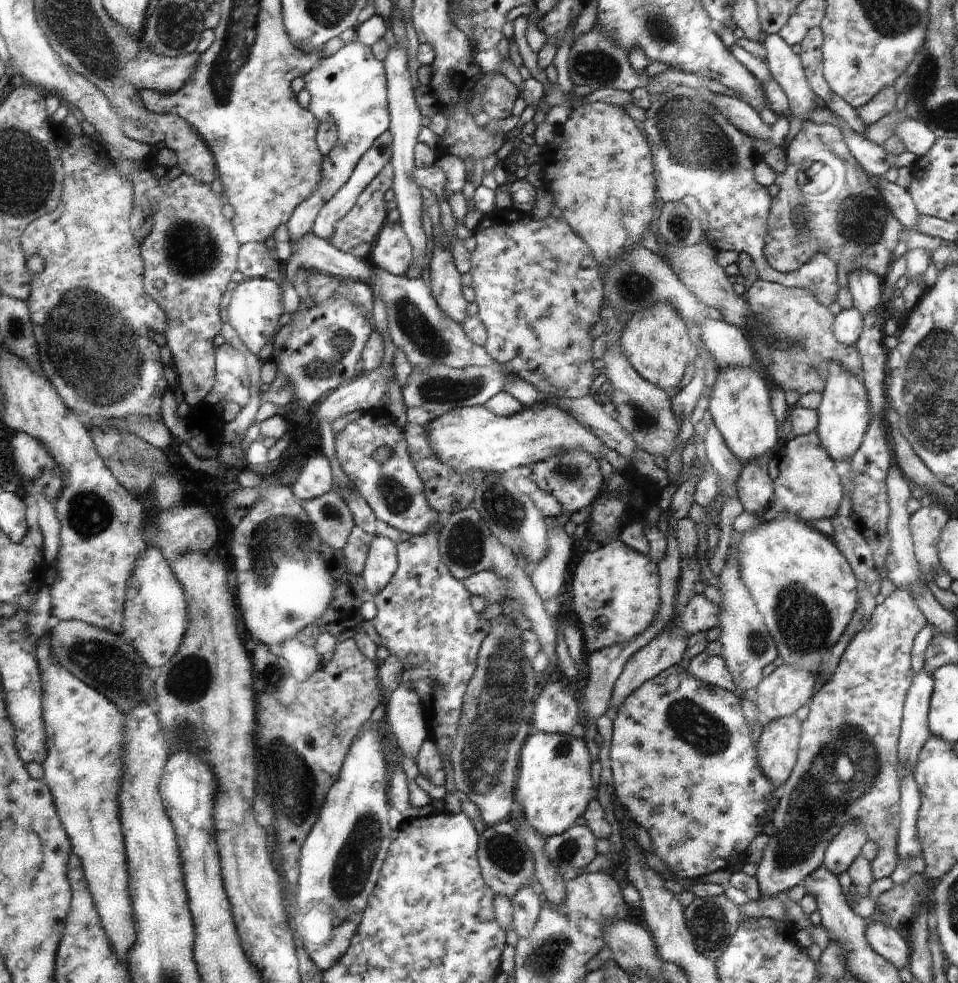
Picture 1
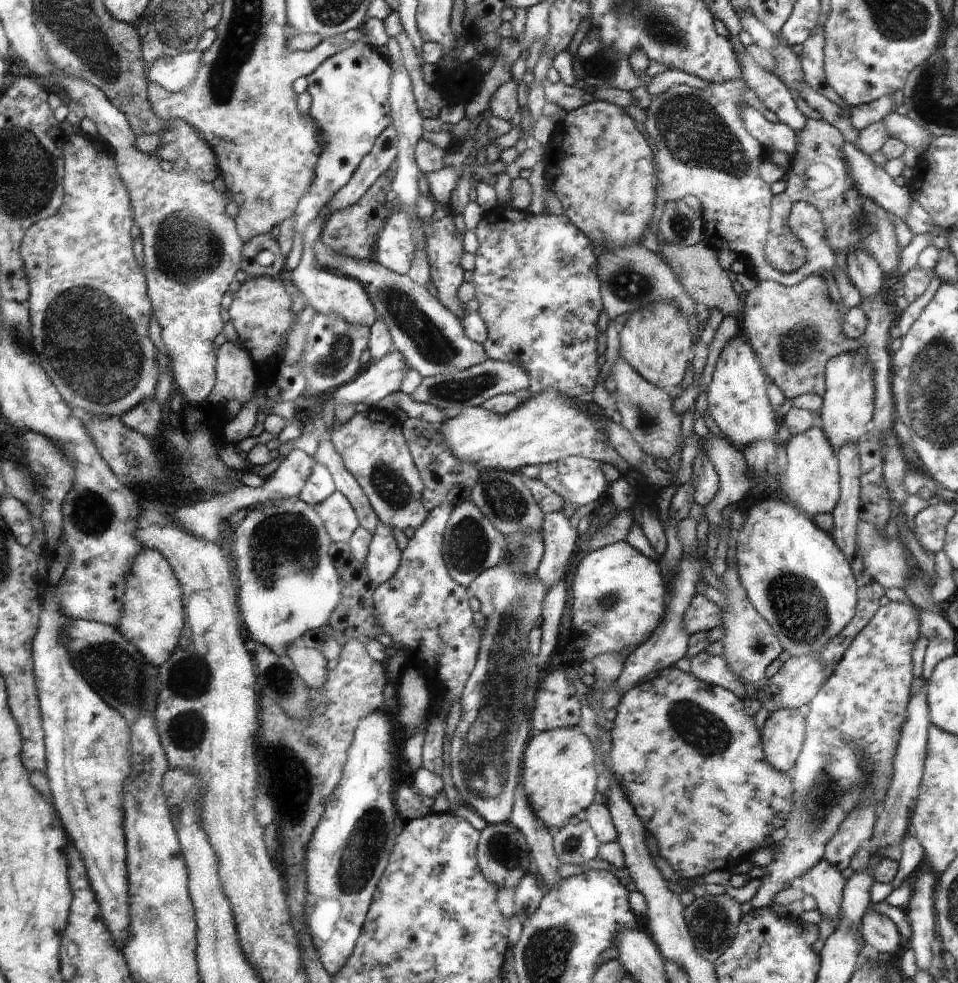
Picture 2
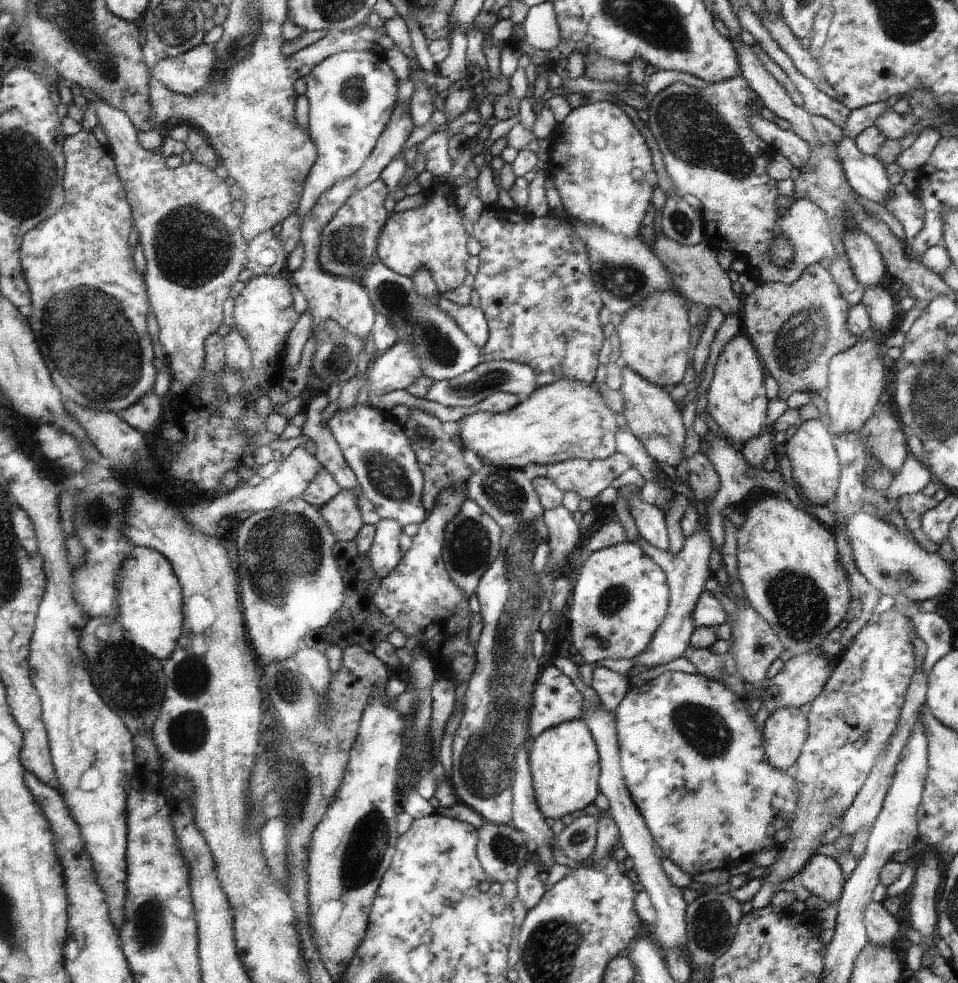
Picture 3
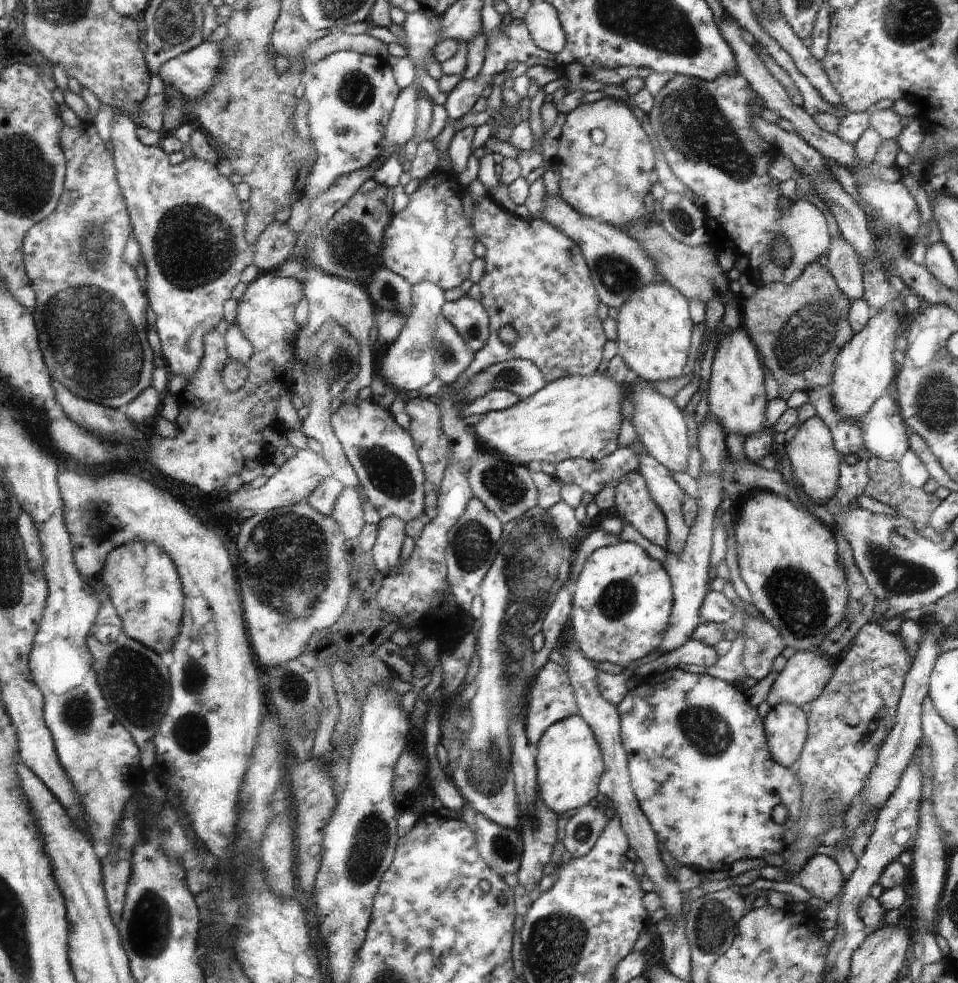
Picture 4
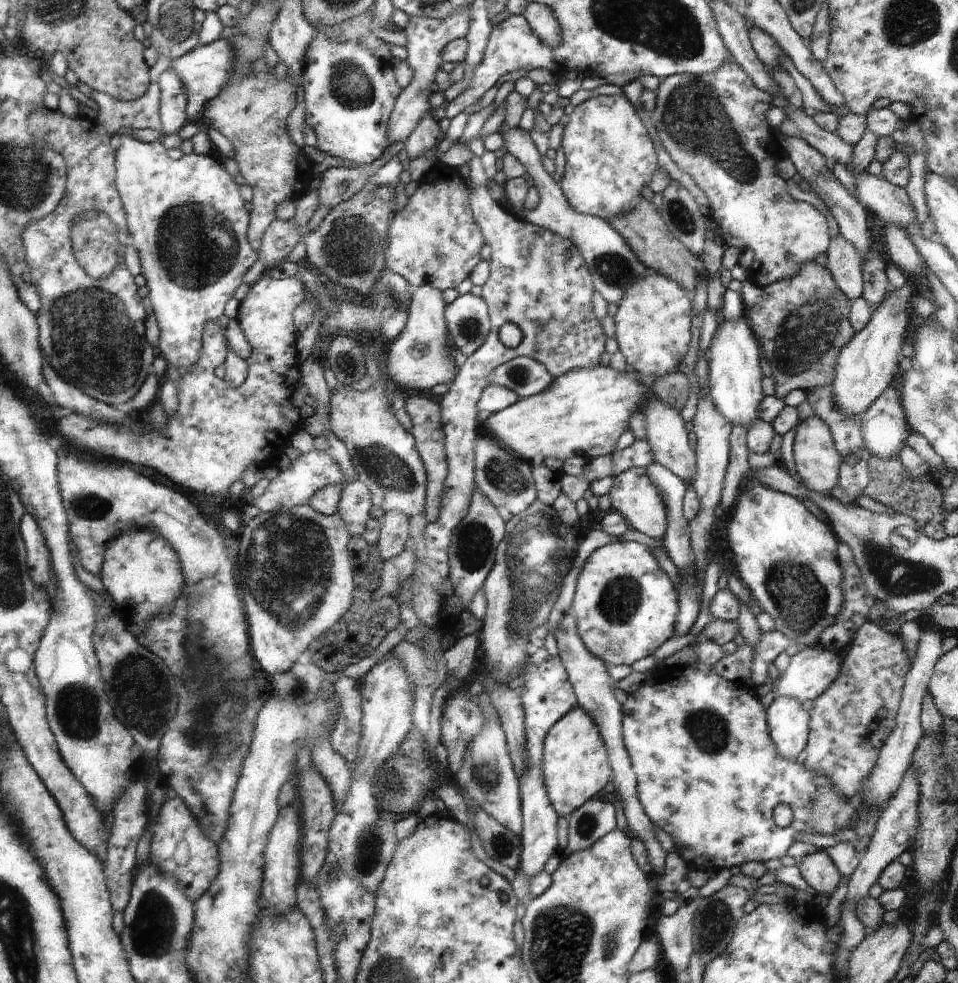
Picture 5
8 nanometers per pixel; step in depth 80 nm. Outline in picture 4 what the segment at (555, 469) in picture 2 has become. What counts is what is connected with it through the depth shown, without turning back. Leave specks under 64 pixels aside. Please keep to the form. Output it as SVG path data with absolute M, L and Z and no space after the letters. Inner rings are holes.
M620 447L610 457L600 461L585 458L571 458L560 461L554 475L560 482L574 482L596 496L602 486L610 480L621 480L629 472L638 471L641 456L634 447Z

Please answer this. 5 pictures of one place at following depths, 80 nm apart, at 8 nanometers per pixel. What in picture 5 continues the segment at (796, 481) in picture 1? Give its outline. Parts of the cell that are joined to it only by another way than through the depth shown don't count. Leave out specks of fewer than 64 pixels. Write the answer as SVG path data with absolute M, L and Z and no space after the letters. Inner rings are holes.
M813 415L797 424L794 441L790 446L793 451L796 470L801 482L811 491L821 495L830 495L831 490L838 485L841 454L836 450L831 430L819 416Z

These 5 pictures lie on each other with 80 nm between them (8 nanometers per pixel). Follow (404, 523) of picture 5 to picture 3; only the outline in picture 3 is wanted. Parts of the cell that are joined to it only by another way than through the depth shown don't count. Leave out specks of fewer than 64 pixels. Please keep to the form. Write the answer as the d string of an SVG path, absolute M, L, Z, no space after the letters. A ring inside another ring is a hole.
M380 519L375 526L375 535L368 554L374 572L381 579L388 576L403 557L399 545L402 529L401 524L392 519Z

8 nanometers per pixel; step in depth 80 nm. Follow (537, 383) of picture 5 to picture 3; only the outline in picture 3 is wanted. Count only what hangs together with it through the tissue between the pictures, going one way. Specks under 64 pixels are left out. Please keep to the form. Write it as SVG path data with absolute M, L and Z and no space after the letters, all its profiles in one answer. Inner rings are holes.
M488 361L478 363L472 370L450 380L436 381L423 398L433 400L446 408L468 408L474 406L492 393L504 391L519 397L530 397L538 388L536 371L527 364L514 361Z

